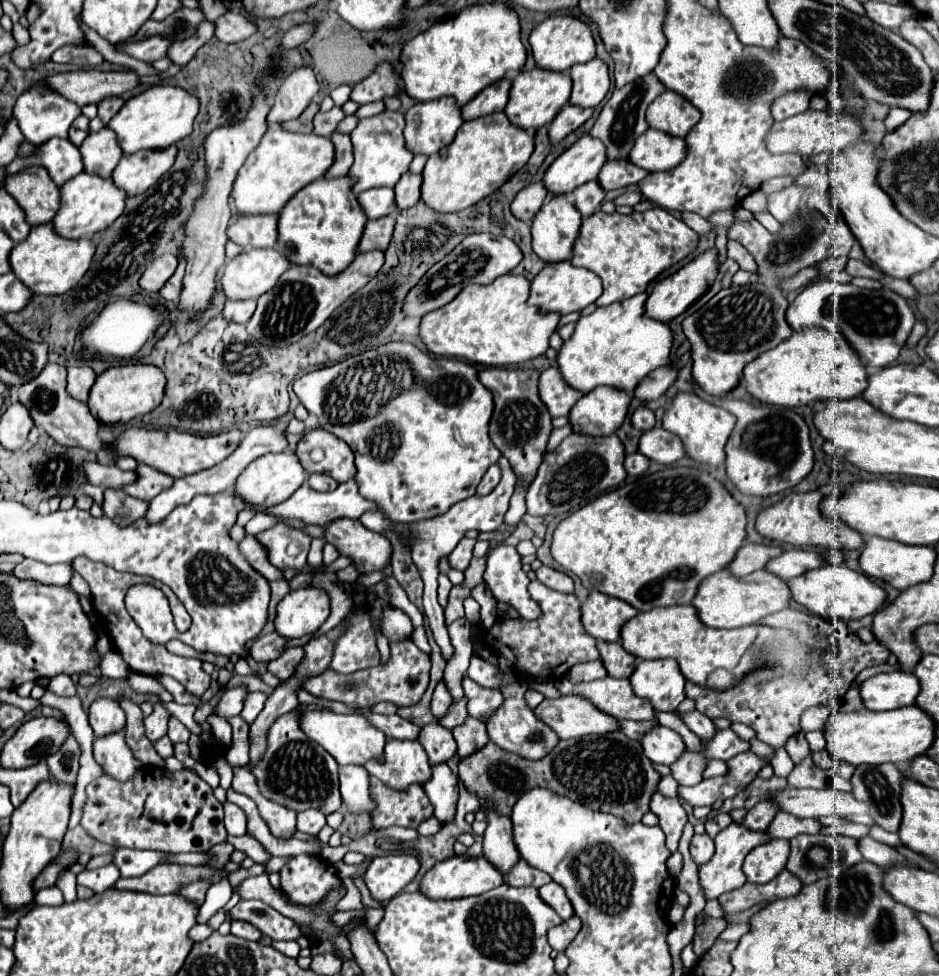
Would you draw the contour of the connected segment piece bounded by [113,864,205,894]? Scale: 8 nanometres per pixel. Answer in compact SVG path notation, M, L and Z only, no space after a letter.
M159 864L143 876L121 878L113 888L147 894L171 894L177 888L177 882L185 882L185 878L197 878L197 874L205 874L205 870L197 870L197 866Z

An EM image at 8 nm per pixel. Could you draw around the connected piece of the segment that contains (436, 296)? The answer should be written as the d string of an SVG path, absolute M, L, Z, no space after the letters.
M471 234L463 238L463 242L451 254L447 254L441 262L437 262L425 274L425 278L421 278L421 282L409 292L405 300L405 314L421 318L423 314L451 302L465 286L469 284L485 286L485 284L491 284L497 276L509 274L513 268L519 266L521 260L523 260L523 252L513 240L505 236L493 238L491 234Z

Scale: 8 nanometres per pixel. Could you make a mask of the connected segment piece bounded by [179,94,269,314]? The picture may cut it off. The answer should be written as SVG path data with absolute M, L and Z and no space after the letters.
M257 94L257 106L253 106L253 114L249 114L245 122L239 122L237 126L217 128L205 140L207 182L205 182L205 194L201 200L197 200L195 210L187 222L187 238L185 238L187 274L185 274L185 290L181 292L179 298L181 312L197 314L199 310L205 310L211 302L211 296L215 292L215 276L219 268L225 266L225 242L227 242L225 230L231 220L227 198L233 190L233 182L237 178L239 168L267 132L267 112L269 104L265 100L265 94Z

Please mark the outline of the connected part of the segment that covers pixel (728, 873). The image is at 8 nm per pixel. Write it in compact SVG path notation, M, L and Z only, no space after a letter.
M739 822L729 824L721 834L717 834L715 836L715 854L713 854L713 858L699 866L699 884L701 884L705 900L719 898L721 894L731 892L731 890L743 886L745 884L745 874L741 870L741 864L743 864L745 856L755 846L765 844L765 842L769 842L769 838L765 838L765 832L749 832Z

